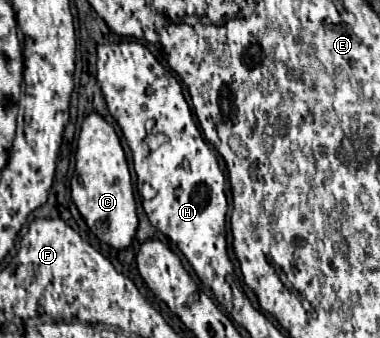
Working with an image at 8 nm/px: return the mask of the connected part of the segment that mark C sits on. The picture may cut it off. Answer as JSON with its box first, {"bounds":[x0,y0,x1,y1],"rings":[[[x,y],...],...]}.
{"bounds":[70,113,139,251],"rings":[[[91,113],[81,125],[75,167],[83,184],[75,174],[70,185],[71,197],[87,227],[99,241],[107,243],[109,247],[119,251],[127,249],[133,243],[139,227],[131,175],[115,129],[97,113]]]}

